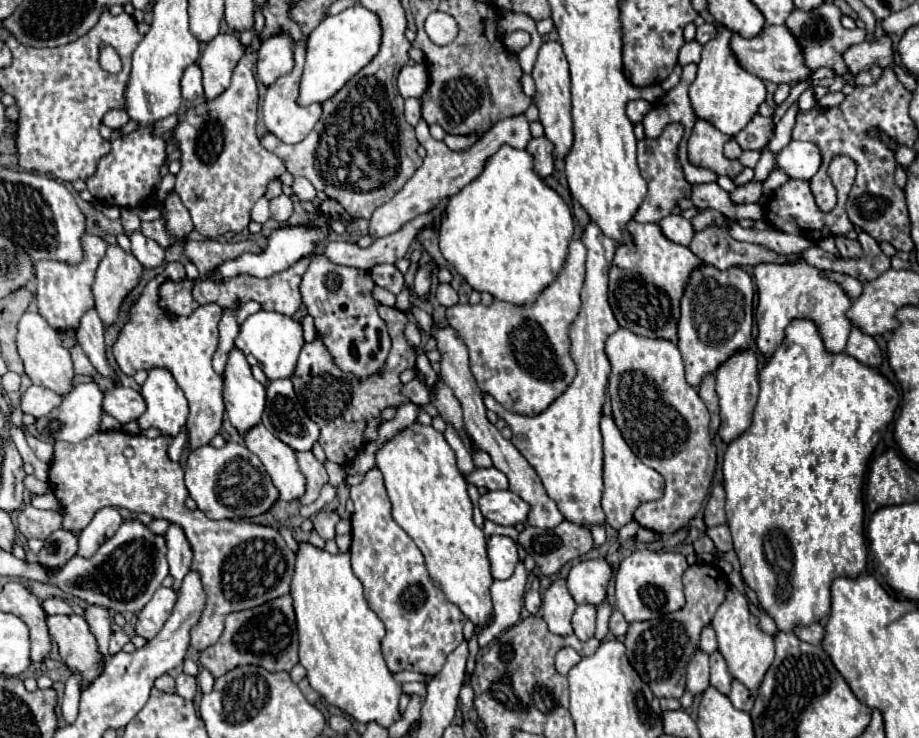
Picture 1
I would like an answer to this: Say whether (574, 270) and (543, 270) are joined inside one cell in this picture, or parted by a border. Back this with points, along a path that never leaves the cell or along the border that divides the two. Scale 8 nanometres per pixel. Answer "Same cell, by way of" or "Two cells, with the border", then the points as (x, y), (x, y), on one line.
Two cells, with the border (493, 299), (516, 304), (516, 306), (535, 304), (540, 294), (556, 280), (564, 269), (568, 259), (569, 245), (573, 239)

